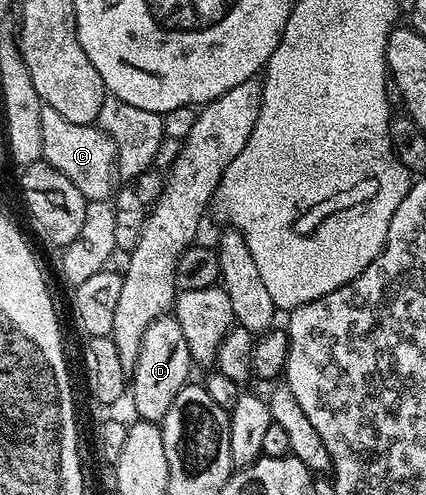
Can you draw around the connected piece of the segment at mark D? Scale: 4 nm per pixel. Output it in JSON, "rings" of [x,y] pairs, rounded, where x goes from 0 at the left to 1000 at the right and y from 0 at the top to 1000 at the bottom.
{"rings":[[[413,640],[362,646],[362,655],[343,663],[343,679],[333,679],[319,741],[305,752],[305,804],[310,796],[317,842],[340,853],[383,855],[390,832],[399,832],[399,816],[408,816],[408,800],[418,800],[430,780],[444,778],[448,747],[455,747],[455,733],[446,703],[437,703],[437,679],[427,679]]]}

